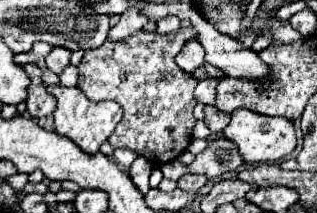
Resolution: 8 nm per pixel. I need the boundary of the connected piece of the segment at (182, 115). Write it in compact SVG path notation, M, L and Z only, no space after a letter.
M192 28L170 34L136 32L124 42L106 40L100 48L84 52L84 58L78 66L78 88L94 102L114 100L124 110L122 122L108 138L112 148L134 150L156 164L172 162L186 150L196 124L192 114L196 106L196 80L176 66L174 56L182 50L184 42L192 38Z

